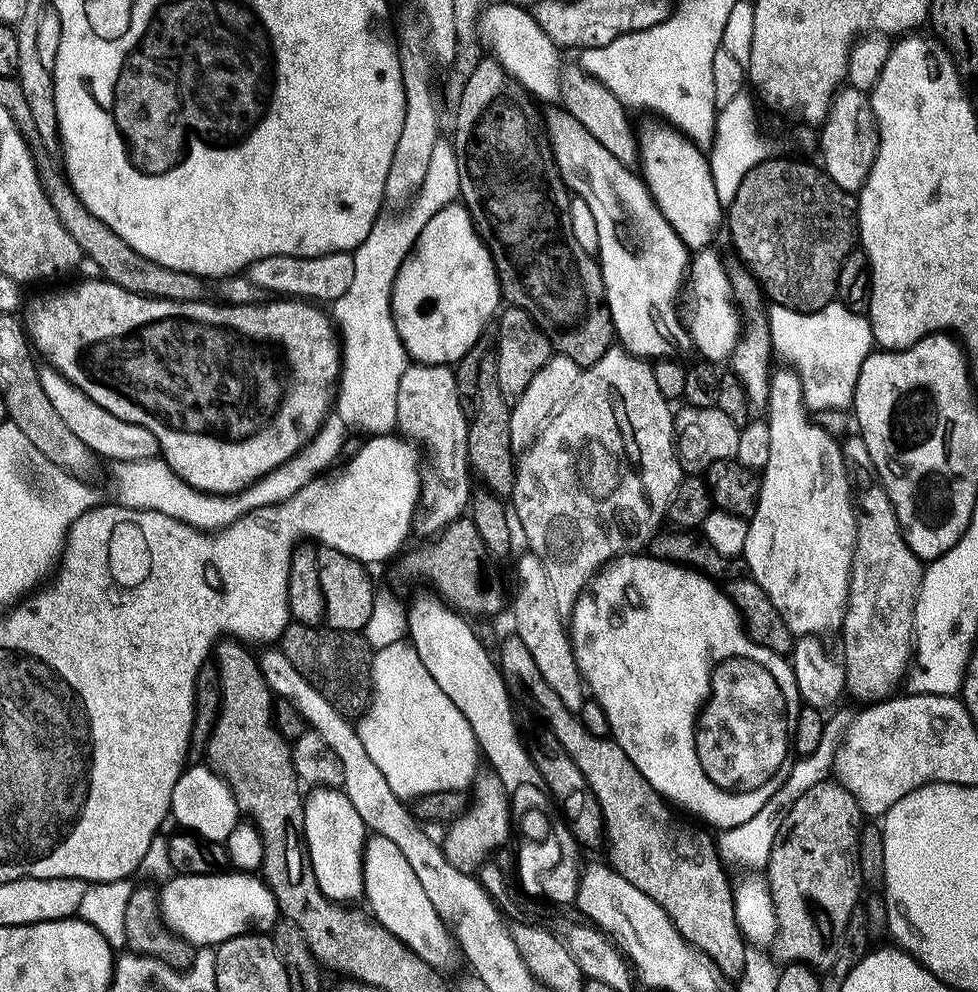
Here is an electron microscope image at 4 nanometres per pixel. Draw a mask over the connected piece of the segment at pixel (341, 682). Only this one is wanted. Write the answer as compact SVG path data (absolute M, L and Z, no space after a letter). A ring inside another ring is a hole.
M289 622L278 641L284 657L343 716L356 718L367 709L372 698L371 665L364 660L365 637L359 632L339 632L327 626L306 626Z

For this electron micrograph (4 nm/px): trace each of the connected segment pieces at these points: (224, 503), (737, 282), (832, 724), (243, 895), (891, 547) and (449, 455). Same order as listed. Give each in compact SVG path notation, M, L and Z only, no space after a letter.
M329 413L310 443L305 444L274 471L268 472L254 484L249 484L243 491L235 494L202 493L189 486L185 480L177 478L175 472L160 458L117 463L113 467L116 469L112 472L112 484L116 487L114 500L115 503L125 504L128 508L154 510L170 518L178 518L189 524L191 528L216 530L221 527L216 516L232 516L237 520L255 509L289 500L302 486L308 485L312 479L315 479L320 470L326 470L332 466L330 464L339 456L344 446L346 435L348 435L348 429L342 422L342 418L338 413Z
M733 267L729 271L728 280L732 284L732 299L735 300L746 323L743 325L740 341L736 343L736 348L730 357L731 371L744 385L744 390L748 393L749 405L753 409L763 409L768 402L768 385L770 383L768 359L773 359L774 356L771 332L768 329L766 296L752 272L747 267L737 267L736 269Z
M836 716L833 720L829 719L825 723L818 748L808 756L799 757L796 760L797 764L792 769L790 769L791 767L787 769L782 786L769 798L766 806L762 806L762 810L758 810L758 814L754 814L754 818L742 822L737 828L729 828L719 833L720 854L729 865L745 864L748 870L760 870L767 865L776 835L790 806L794 806L794 802L798 802L798 798L802 798L802 794L806 794L806 790L810 790L812 784L822 782L833 771L836 763L836 749L839 748L840 742L844 738L845 727L845 717Z
M228 870L207 876L173 875L159 889L160 914L172 932L193 946L215 946L244 932L271 933L281 919L274 894L259 875L251 871Z
M887 503L868 504L864 508L862 515L856 522L856 545L853 546L852 568L849 570L848 584L848 603L844 610L844 619L842 625L842 635L844 634L844 656L842 663L844 666L844 682L849 693L853 692L860 702L879 702L885 698L891 697L897 691L900 679L905 679L906 673L910 668L910 661L914 656L914 625L916 622L916 599L920 593L920 583L924 577L925 565L910 550L910 546L905 542L903 534L900 532L900 526L896 523L896 518L892 514L891 507Z
M409 363L398 385L397 422L399 431L409 441L415 442L421 449L428 448L426 471L423 473L420 485L419 511L414 517L415 531L417 533L420 531L424 538L435 536L447 524L461 519L469 511L469 501L472 498L474 484L470 479L468 467L468 421L469 417L458 402L456 373L449 365Z

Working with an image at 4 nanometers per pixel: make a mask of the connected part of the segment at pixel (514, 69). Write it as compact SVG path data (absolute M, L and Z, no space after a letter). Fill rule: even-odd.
M496 2L489 3L488 7L484 9L484 11L480 15L480 19L477 21L477 35L479 40L481 39L491 50L489 52L493 59L499 61L500 65L507 70L508 73L511 74L512 77L522 85L537 101L544 101L544 102L556 102L560 100L561 94L561 74L564 69L564 62L562 62L560 56L562 56L561 49L557 47L555 42L552 39L548 38L546 32L542 30L540 26L538 26L538 22L535 18L533 18L531 11L528 11L526 8L522 8L516 4L510 4L508 2L500 2L496 4Z

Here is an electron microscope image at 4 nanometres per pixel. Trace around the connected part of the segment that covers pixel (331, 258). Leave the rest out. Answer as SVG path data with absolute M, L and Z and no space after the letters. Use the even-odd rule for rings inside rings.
M331 252L321 256L267 256L254 262L246 269L246 277L256 288L262 288L268 294L281 294L288 298L303 298L308 302L333 302L342 298L349 289L354 277L354 256L352 252Z

